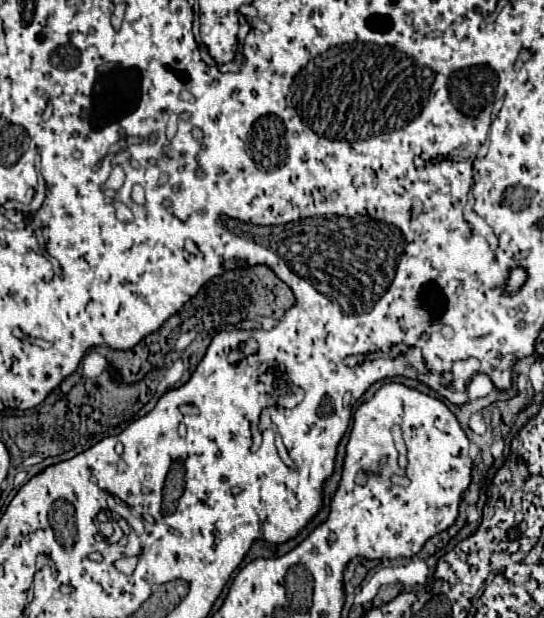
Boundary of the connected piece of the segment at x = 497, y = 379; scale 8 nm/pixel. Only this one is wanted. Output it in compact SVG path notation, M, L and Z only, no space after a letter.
M511 368L503 372L491 372L491 378L499 390L509 390L511 388Z

